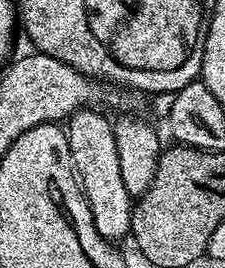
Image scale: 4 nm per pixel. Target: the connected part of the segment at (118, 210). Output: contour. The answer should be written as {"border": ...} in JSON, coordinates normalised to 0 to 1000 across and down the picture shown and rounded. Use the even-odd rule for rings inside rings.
{"border":[[[364,407],[298,448],[307,552],[324,590],[324,631],[342,642],[342,679],[378,724],[422,854],[449,888],[524,899],[578,873],[573,843],[591,806],[596,746],[547,690],[547,657],[529,649],[529,567],[511,560],[502,459],[467,448],[431,407]]]}

